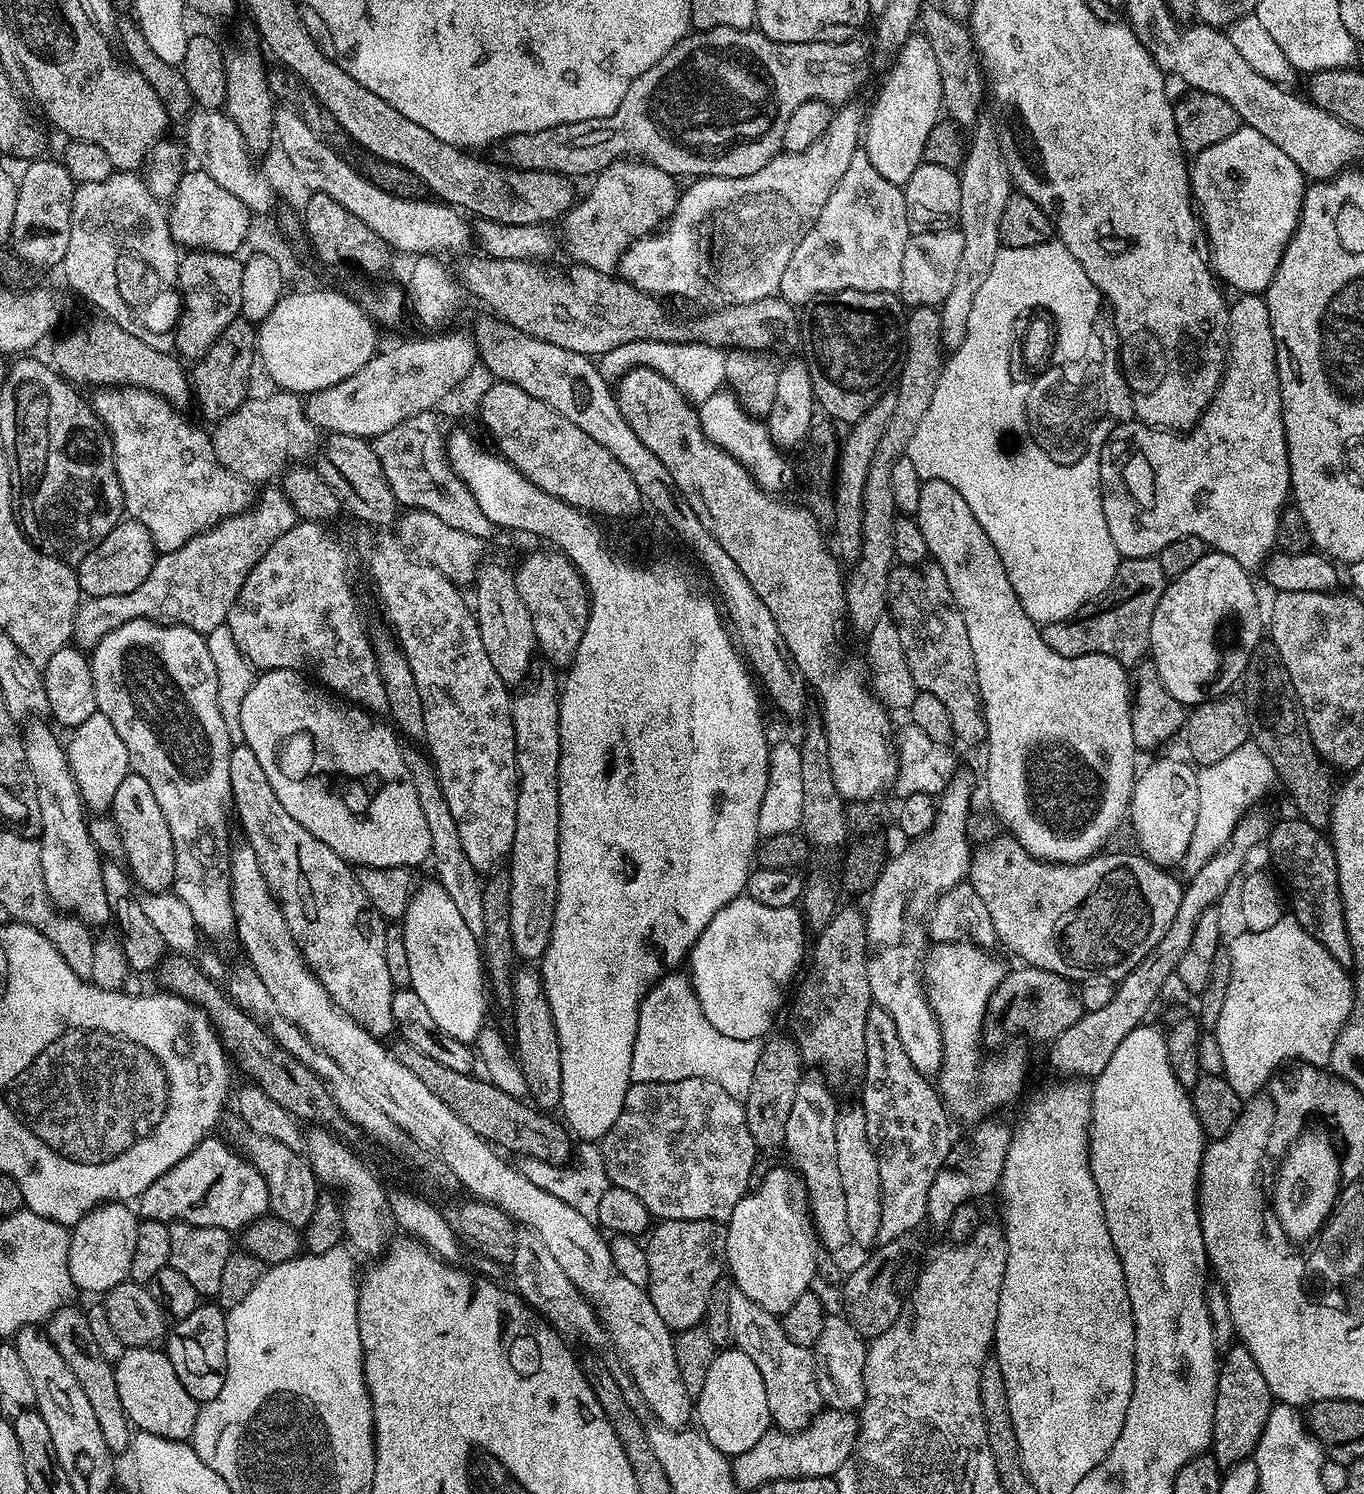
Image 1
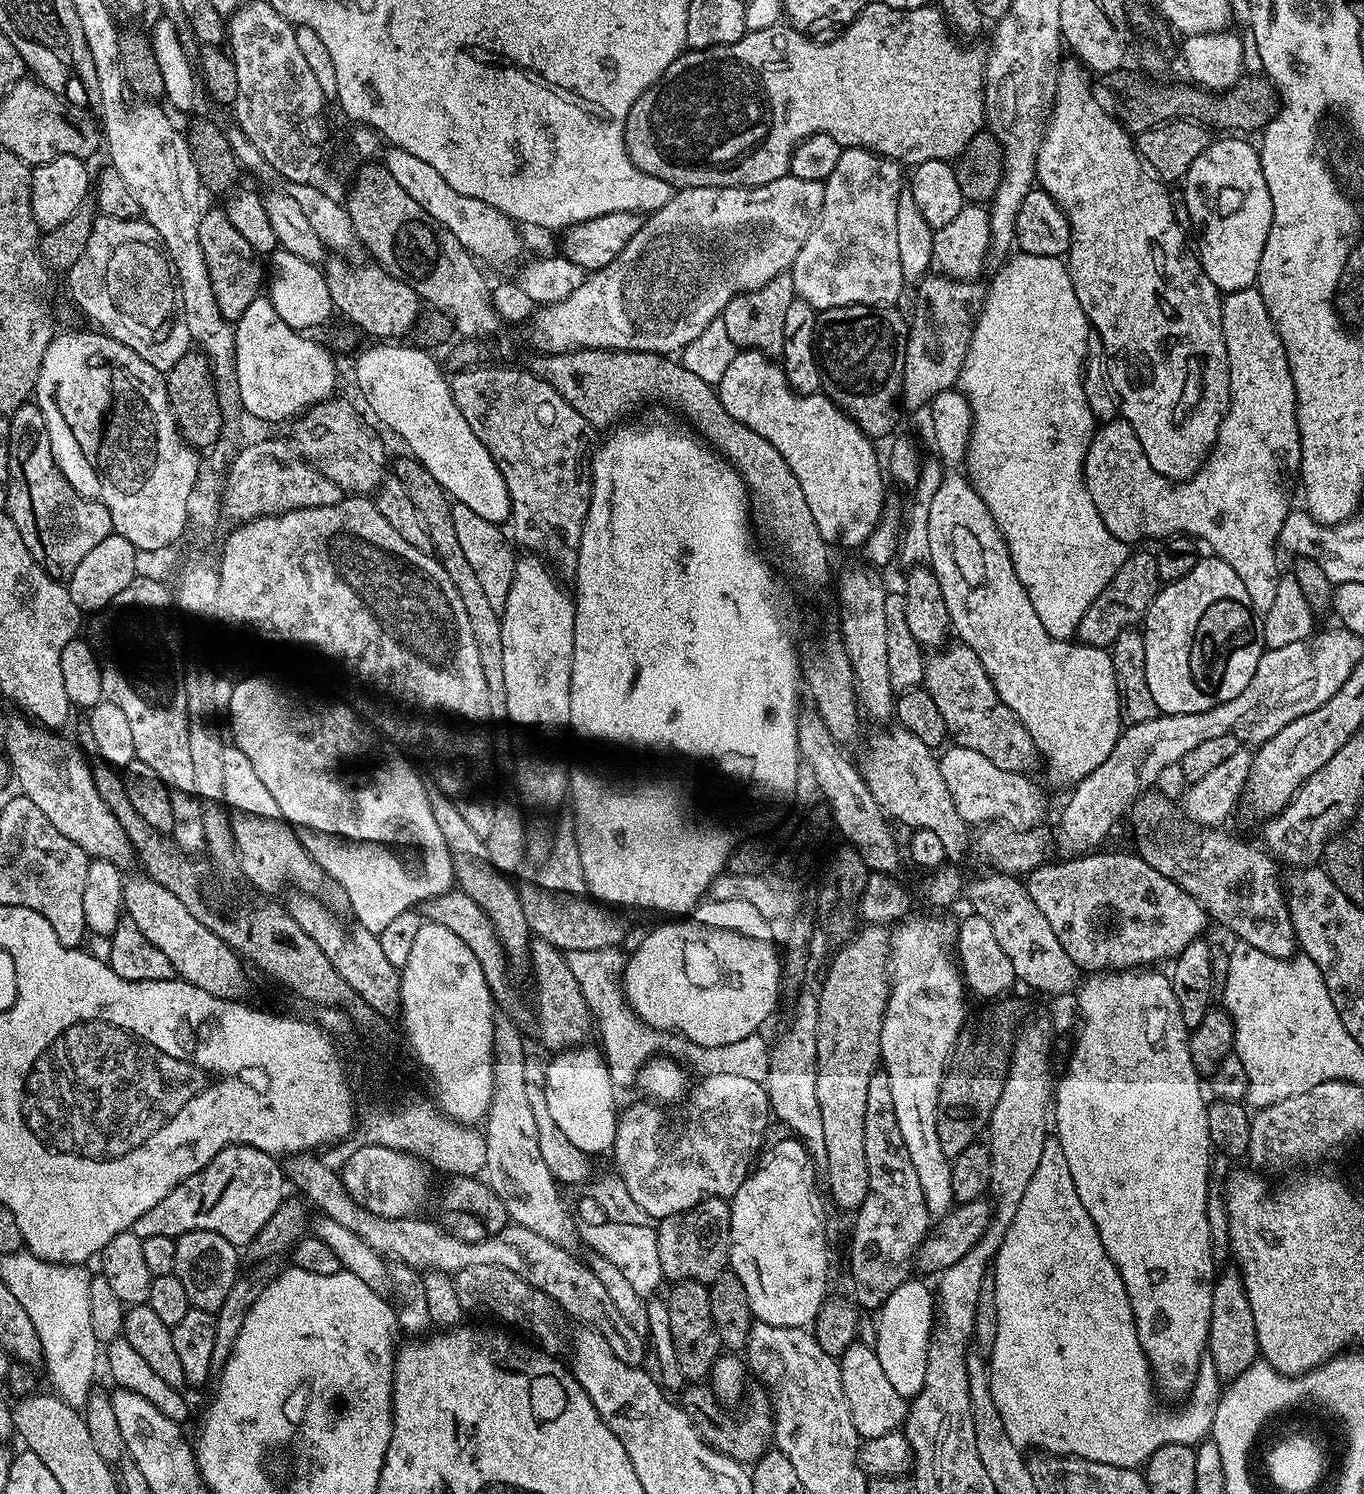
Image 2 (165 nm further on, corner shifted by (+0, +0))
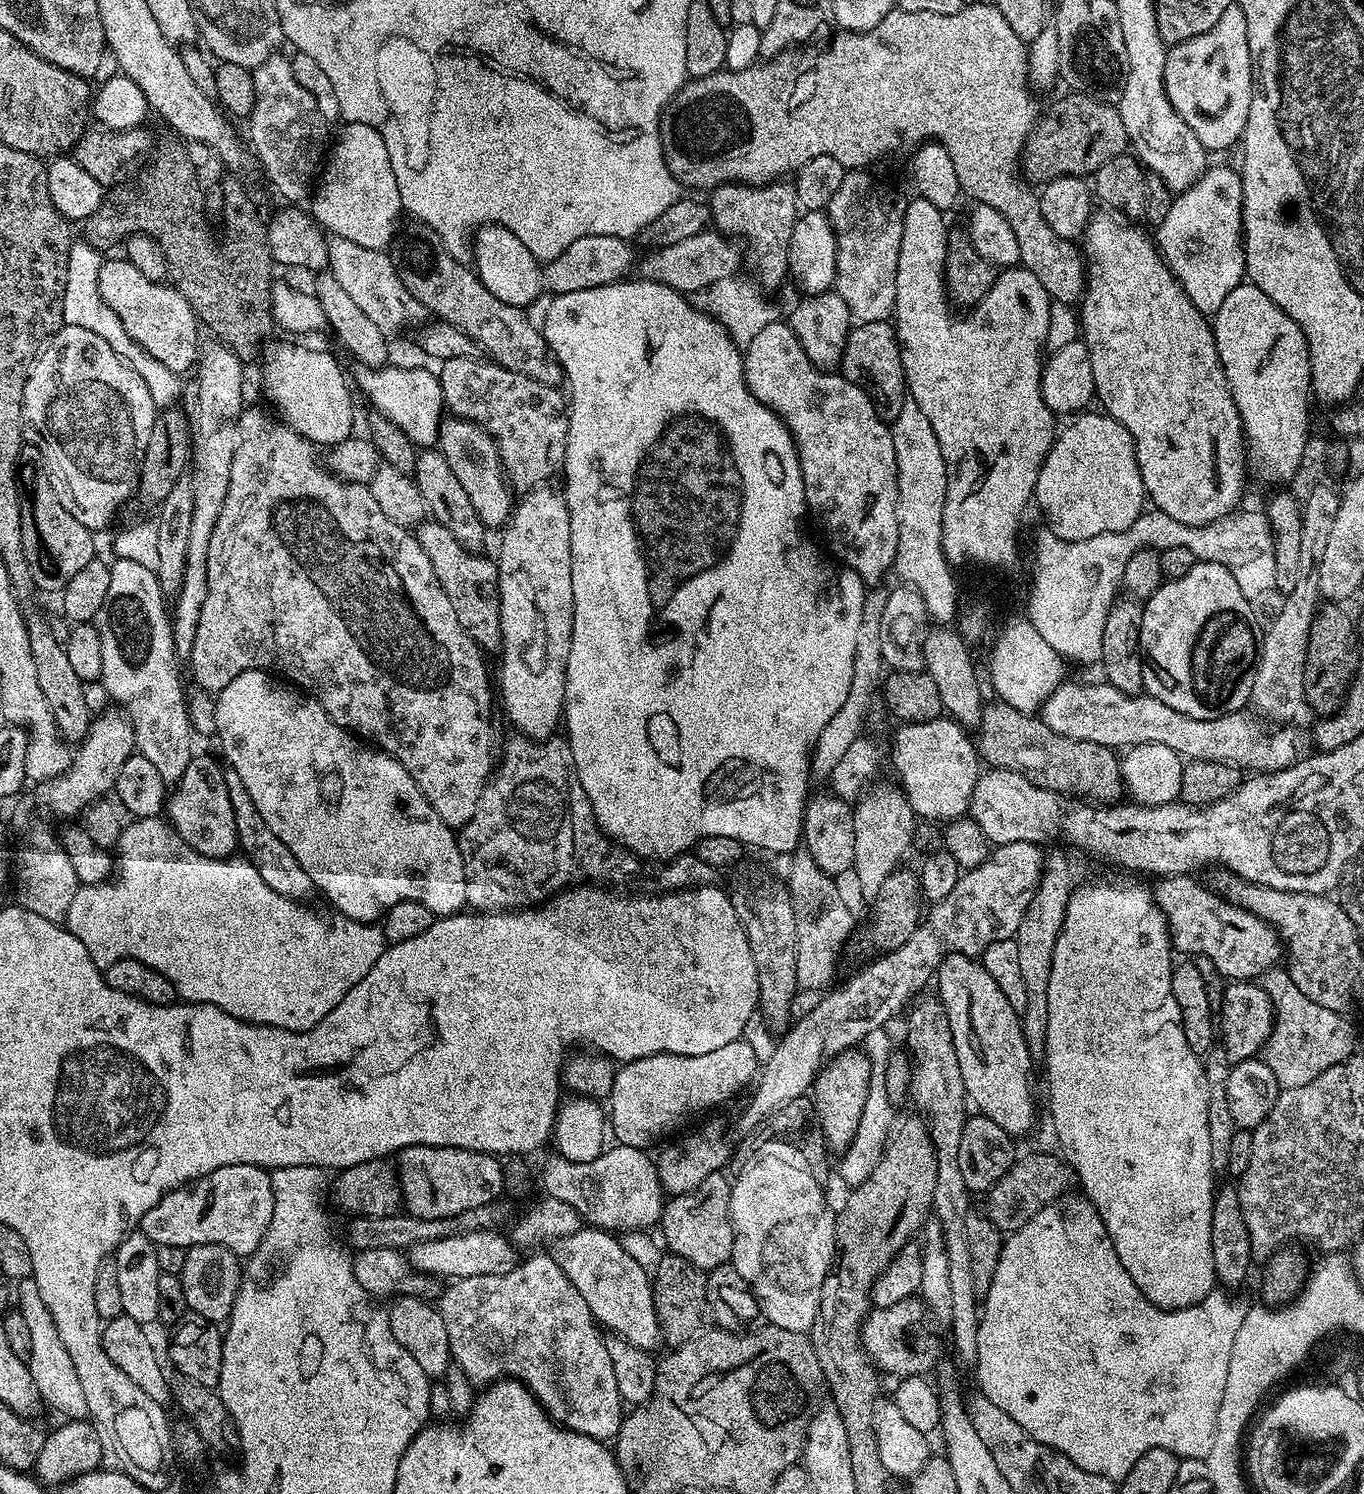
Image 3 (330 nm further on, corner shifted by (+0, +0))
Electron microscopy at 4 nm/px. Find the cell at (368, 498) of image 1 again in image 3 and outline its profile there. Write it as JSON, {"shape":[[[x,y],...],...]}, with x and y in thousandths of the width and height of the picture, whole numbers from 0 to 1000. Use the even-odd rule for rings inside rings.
{"shape":[[[318,347],[309,350],[304,354],[304,358],[312,371],[312,373],[315,373],[315,379],[318,382],[320,388],[324,392],[327,400],[330,400],[339,419],[343,421],[346,426],[346,429],[356,437],[363,437],[367,432],[367,381],[364,376],[363,374],[357,375],[355,371],[350,371],[345,369],[344,367],[339,367],[336,363],[336,360],[333,360],[333,357],[330,357],[330,355],[327,355],[327,352],[324,352]]]}

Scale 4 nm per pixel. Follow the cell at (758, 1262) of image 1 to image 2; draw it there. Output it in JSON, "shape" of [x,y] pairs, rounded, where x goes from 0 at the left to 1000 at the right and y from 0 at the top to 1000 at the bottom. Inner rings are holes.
{"shape":[[[583,762],[572,763],[548,785],[535,802],[537,831],[534,834],[535,851],[544,855],[550,877],[558,886],[592,889],[603,874],[607,863],[607,819],[604,817],[604,806],[598,799],[599,782],[591,767]]]}

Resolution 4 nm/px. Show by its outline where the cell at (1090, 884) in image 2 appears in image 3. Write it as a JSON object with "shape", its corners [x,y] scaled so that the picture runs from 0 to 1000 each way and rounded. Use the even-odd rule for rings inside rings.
{"shape":[[[873,586],[855,586],[847,590],[848,594],[844,595],[845,601],[852,609],[852,612],[856,618],[856,627],[859,629],[860,635],[863,638],[872,637],[872,641],[877,641],[880,637],[884,642],[889,643],[889,645],[900,655],[903,657],[915,657],[919,655],[926,654],[927,651],[935,649],[935,645],[940,643],[940,633],[935,624],[925,614],[916,612],[913,609],[906,608],[897,600],[891,599],[888,594],[879,592],[873,589]]]}

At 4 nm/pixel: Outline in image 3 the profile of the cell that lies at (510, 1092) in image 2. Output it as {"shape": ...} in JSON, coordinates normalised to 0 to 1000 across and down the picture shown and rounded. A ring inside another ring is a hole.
{"shape":[[[427,821],[423,825],[418,825],[407,831],[406,840],[409,847],[418,855],[421,861],[424,861],[424,866],[430,869],[435,881],[446,892],[455,894],[457,897],[461,897],[465,901],[473,904],[480,903],[480,900],[485,899],[484,886],[481,882],[481,875],[478,868],[478,857],[476,852],[472,850],[468,845],[462,842],[462,839],[457,836],[455,831],[449,827],[448,824],[444,823],[439,821]]]}

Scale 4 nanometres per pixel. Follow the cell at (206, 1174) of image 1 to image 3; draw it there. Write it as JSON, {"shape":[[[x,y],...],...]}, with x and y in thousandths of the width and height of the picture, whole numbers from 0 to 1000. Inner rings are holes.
{"shape":[[[169,779],[141,790],[140,793],[128,795],[105,814],[102,824],[113,833],[141,835],[146,833],[166,834],[177,842],[190,839],[191,832],[201,813],[199,788],[188,779]]]}

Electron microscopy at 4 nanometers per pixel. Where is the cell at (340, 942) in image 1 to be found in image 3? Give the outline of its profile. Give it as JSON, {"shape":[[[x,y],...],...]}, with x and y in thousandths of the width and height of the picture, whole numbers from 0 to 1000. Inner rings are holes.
{"shape":[[[147,505],[141,505],[141,509],[136,513],[136,518],[133,518],[130,527],[127,529],[130,530],[122,533],[122,546],[133,562],[149,573],[163,576],[169,574],[172,571],[170,570],[174,570],[174,562],[172,539],[169,539],[169,531],[164,523],[163,511],[159,509]]]}

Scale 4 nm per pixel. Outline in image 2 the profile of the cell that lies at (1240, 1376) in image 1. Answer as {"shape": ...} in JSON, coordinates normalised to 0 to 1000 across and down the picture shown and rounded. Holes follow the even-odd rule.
{"shape":[[[905,847],[895,848],[891,855],[887,874],[885,907],[897,925],[907,924],[924,908],[922,890],[919,890],[919,877],[916,877],[916,869],[913,869],[912,857]]]}

